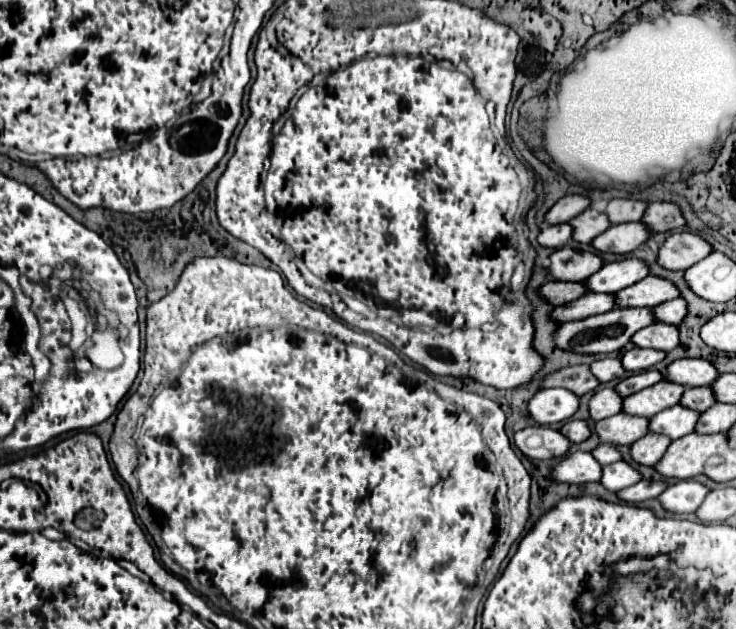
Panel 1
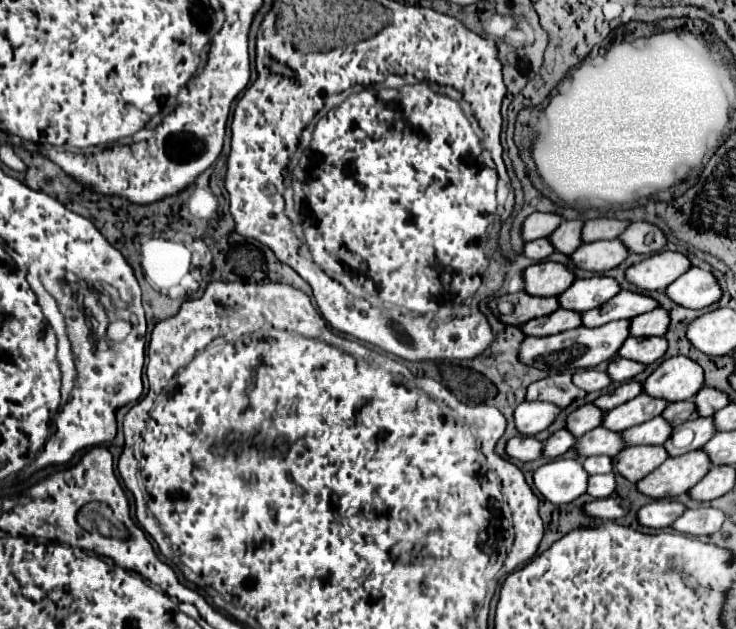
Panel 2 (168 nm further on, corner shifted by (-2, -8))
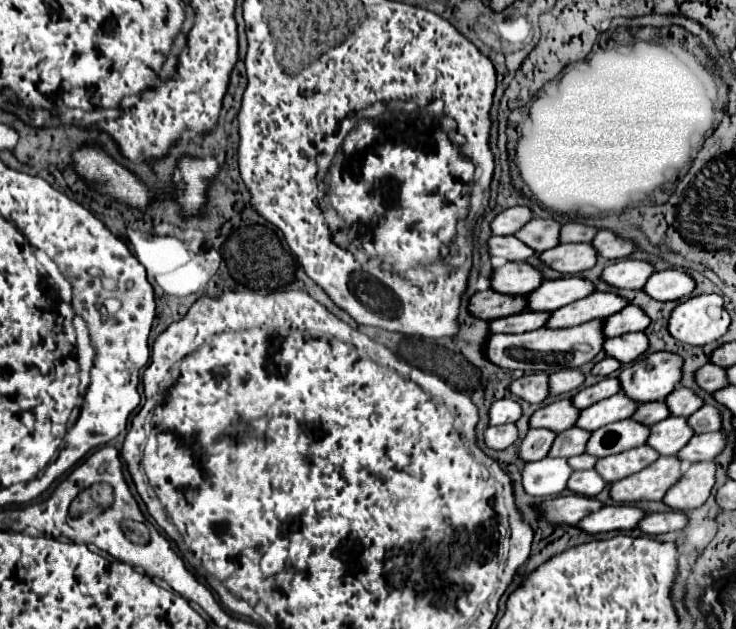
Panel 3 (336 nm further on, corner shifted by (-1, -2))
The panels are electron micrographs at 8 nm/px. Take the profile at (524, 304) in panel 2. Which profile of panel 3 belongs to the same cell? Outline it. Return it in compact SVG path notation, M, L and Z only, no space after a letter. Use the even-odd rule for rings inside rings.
M493 289L479 291L471 297L469 311L487 321L493 321L499 317L509 317L509 315L525 311L525 295L505 297Z

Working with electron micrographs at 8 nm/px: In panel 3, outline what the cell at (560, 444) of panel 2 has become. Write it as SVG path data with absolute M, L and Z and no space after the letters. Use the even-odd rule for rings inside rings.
M529 429L527 437L519 445L519 455L525 461L537 461L547 457L549 445L553 445L553 437L557 437L557 433L553 433L551 429Z

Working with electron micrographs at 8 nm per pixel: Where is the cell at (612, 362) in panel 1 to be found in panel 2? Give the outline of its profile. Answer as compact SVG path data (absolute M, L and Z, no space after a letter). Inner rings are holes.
M588 369L588 371L578 371L572 375L572 383L576 387L580 387L582 391L586 393L592 393L592 391L600 391L604 387L608 387L612 381L606 373L602 371L596 371L596 369Z

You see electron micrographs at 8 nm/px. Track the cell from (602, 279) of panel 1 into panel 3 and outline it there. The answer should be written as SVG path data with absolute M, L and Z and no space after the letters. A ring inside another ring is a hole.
M567 275L555 281L545 281L539 289L527 295L527 309L531 311L555 311L577 299L583 299L595 291L595 285L589 279Z

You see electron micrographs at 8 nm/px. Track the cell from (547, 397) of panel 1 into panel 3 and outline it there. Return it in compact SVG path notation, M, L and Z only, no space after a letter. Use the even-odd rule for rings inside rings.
M501 399L491 405L489 413L489 425L505 425L505 423L517 423L521 419L521 405L513 399Z

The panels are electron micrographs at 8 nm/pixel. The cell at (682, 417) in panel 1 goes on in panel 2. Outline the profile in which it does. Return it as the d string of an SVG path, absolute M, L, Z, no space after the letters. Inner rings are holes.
M654 417L646 423L640 423L638 427L630 427L626 431L622 431L622 443L624 447L632 447L632 445L664 445L664 441L670 437L672 427L662 419L662 417Z

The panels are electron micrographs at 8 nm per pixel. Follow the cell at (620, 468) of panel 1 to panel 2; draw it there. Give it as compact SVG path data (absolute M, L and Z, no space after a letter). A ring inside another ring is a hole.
M606 473L606 475L590 475L588 477L588 489L586 493L592 495L594 499L604 499L610 497L616 489L616 479L614 473Z

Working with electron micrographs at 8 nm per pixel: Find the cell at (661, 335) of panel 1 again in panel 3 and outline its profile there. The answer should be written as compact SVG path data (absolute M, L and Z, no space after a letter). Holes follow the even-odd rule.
M625 333L619 337L611 337L605 341L603 349L607 355L619 359L621 363L633 363L641 357L649 347L649 339L645 333Z

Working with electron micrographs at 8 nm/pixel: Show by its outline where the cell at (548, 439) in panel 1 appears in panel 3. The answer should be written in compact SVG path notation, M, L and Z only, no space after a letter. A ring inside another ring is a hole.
M497 425L485 431L485 443L491 449L507 449L519 437L519 429L515 425Z

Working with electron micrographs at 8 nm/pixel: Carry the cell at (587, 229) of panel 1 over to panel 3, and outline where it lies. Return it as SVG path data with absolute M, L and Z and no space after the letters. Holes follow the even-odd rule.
M535 219L529 221L521 231L517 231L517 237L533 247L537 253L543 253L545 249L551 249L553 245L561 243L561 223L555 219Z

